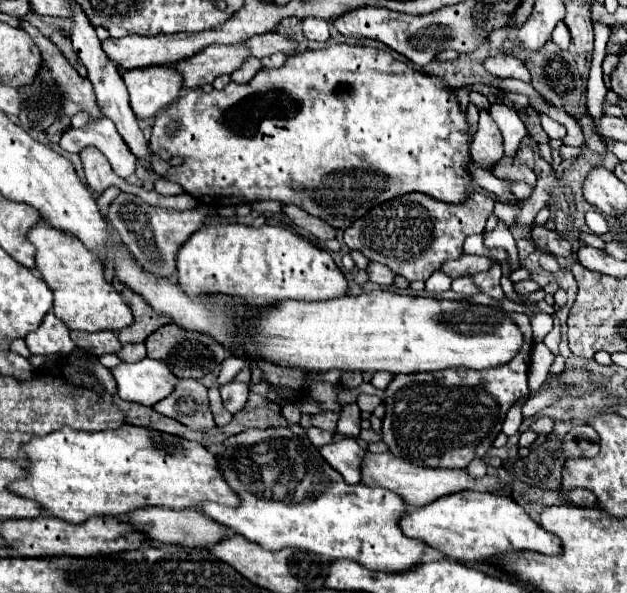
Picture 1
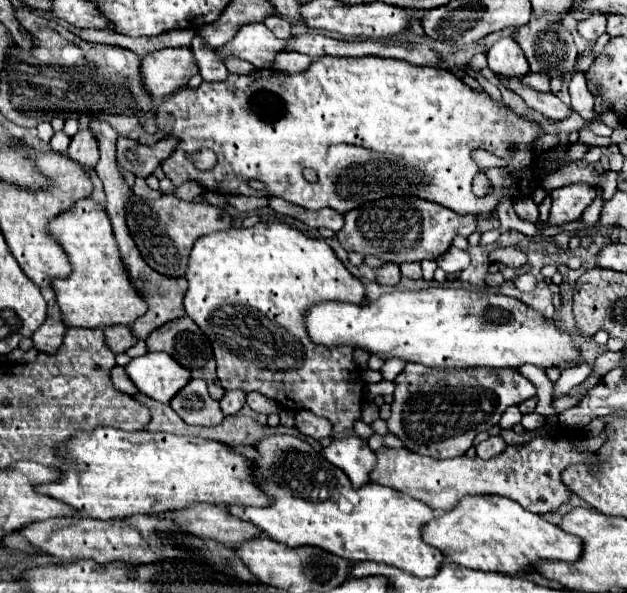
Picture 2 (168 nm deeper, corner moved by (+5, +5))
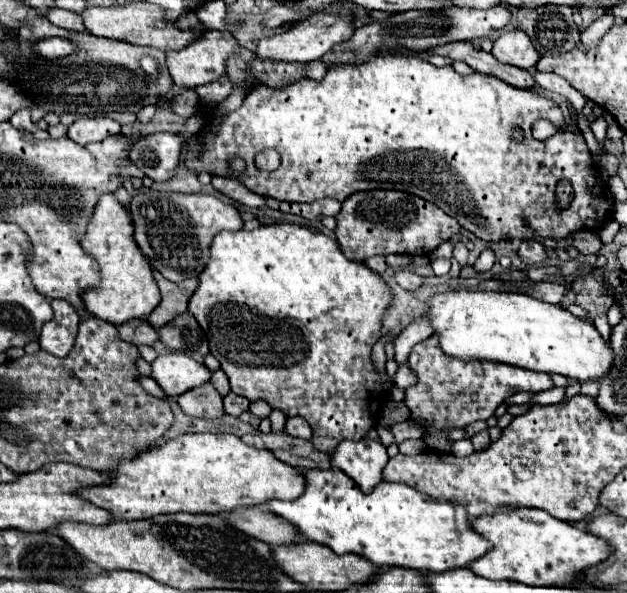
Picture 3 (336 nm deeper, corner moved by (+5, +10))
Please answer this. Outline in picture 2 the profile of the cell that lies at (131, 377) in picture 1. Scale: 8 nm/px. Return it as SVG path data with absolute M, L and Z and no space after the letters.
M148 352L134 358L126 366L126 372L142 394L158 402L170 402L192 378L188 368L164 352Z

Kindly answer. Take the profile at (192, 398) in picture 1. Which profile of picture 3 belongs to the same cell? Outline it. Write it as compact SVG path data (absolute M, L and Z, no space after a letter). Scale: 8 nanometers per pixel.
M204 383L200 387L182 393L178 397L178 405L186 415L198 419L218 419L224 415L222 397L210 383Z

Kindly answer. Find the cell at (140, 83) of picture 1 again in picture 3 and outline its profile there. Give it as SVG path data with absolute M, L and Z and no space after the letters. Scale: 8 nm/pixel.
M206 31L202 37L192 39L184 49L178 51L166 51L166 67L168 73L178 87L198 87L208 81L216 81L226 73L226 59L234 53L236 39L230 33L220 33L220 31Z

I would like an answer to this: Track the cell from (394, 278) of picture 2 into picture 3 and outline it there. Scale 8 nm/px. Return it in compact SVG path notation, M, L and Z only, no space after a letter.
M408 269L396 271L394 279L396 279L396 283L398 283L402 289L406 289L406 291L418 291L420 285L422 285L422 277L416 275L416 273L412 273L412 271L408 271Z

